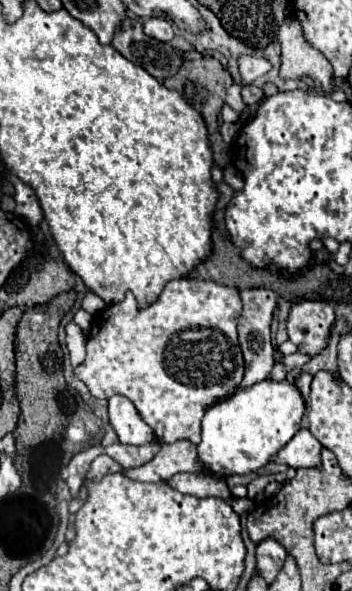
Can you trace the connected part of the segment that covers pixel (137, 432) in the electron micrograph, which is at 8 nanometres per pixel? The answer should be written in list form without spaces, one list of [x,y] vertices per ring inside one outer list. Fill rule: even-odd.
[[[112,396],[108,402],[110,424],[122,444],[148,444],[154,440],[154,430],[140,418],[128,398]]]

